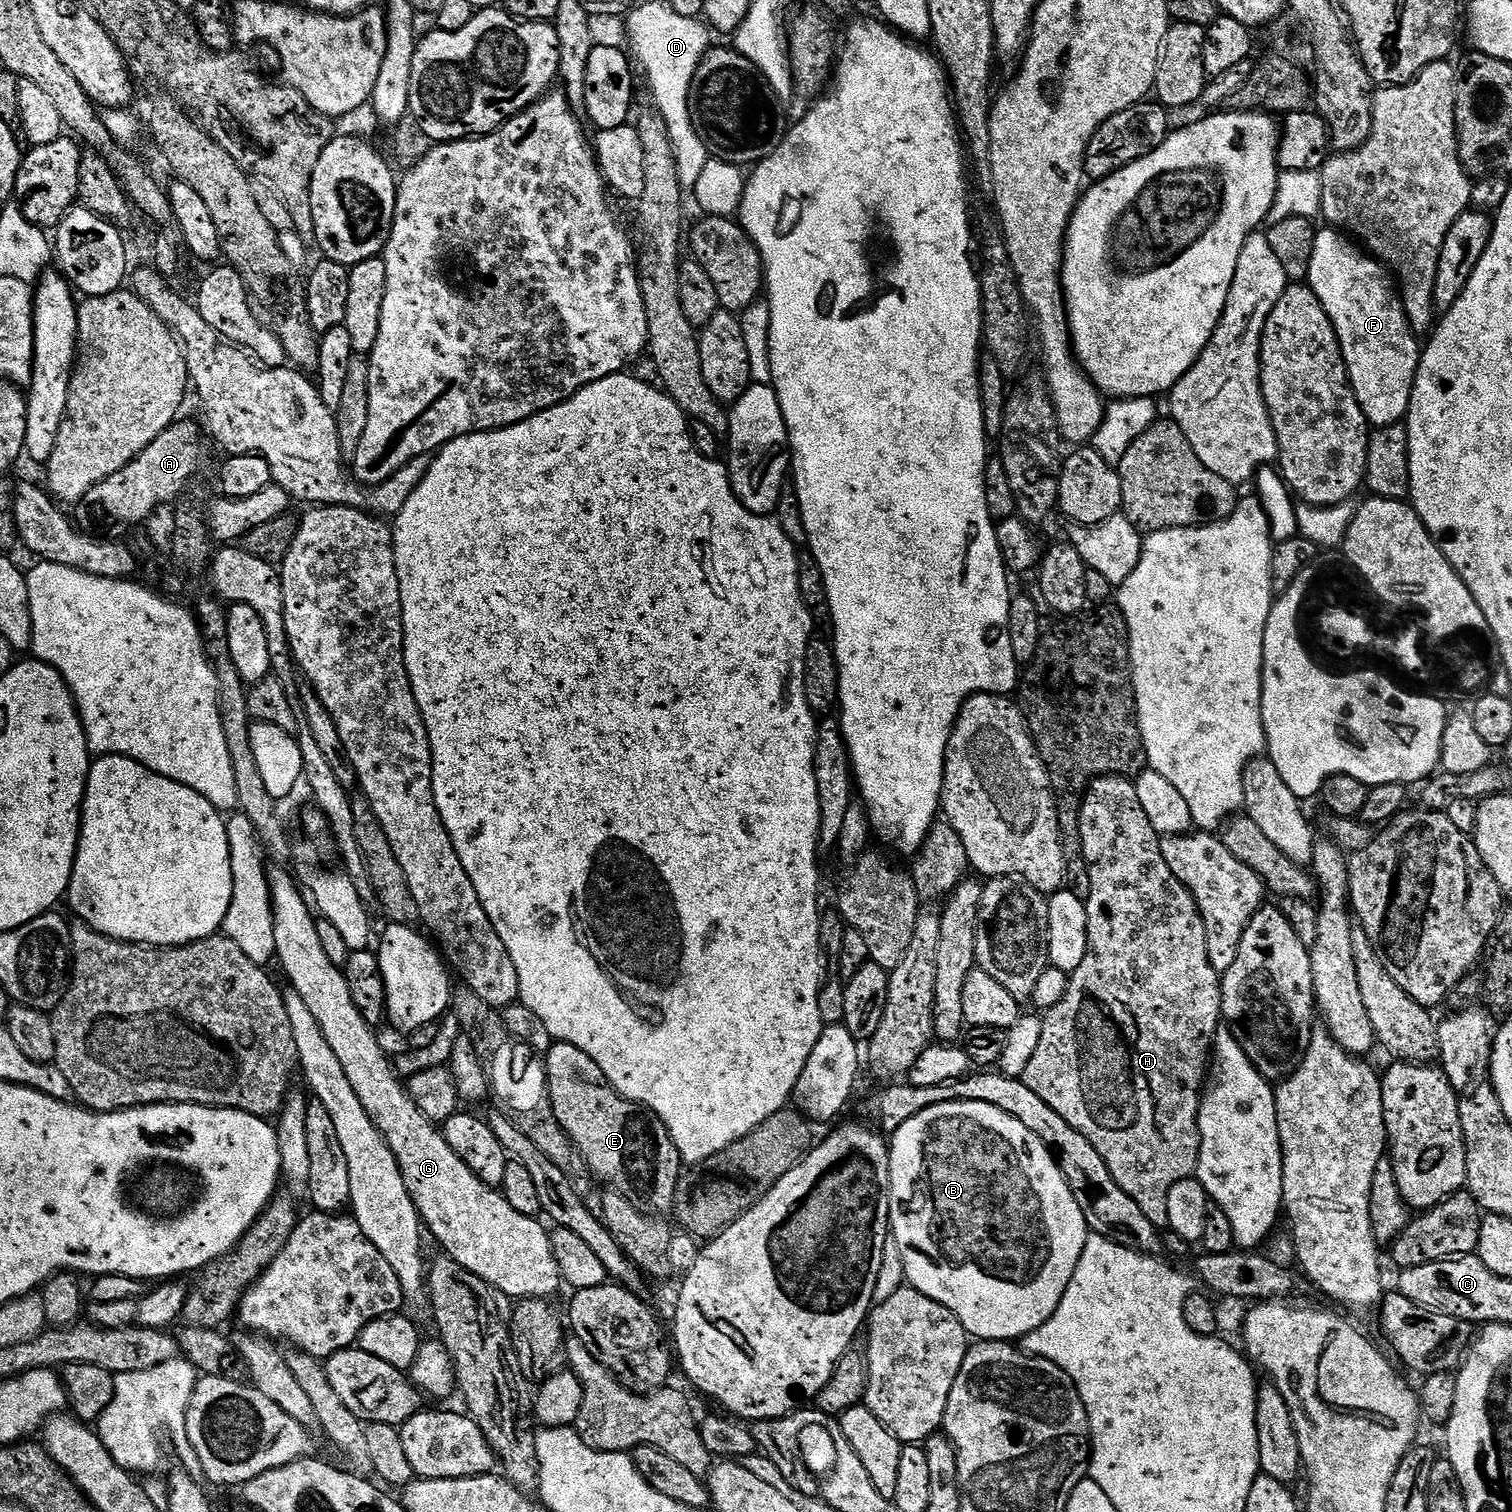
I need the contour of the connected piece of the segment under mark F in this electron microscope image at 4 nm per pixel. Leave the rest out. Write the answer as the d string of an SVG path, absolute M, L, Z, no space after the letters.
M1324 226L1316 234L1314 255L1310 258L1306 283L1322 302L1334 326L1342 350L1342 358L1346 362L1346 370L1354 390L1354 398L1358 398L1358 406L1362 406L1362 414L1366 414L1369 425L1377 429L1401 423L1408 415L1416 371L1420 369L1422 344L1421 341L1416 341L1419 340L1417 333L1413 332L1408 324L1404 302L1398 295L1397 285L1388 269L1375 256L1365 251L1359 243L1349 239L1343 231Z

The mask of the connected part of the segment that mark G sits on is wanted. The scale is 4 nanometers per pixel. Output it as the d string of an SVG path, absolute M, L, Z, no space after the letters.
M276 866L271 869L270 883L272 885L272 913L274 914L274 946L276 947L276 960L288 978L291 991L306 1002L310 1014L318 1021L326 1043L334 1049L338 1063L346 1073L350 1086L354 1086L354 1094L358 1094L358 1102L366 1106L366 1114L374 1122L374 1126L386 1138L394 1158L398 1162L400 1172L408 1187L410 1198L416 1203L416 1210L425 1229L432 1231L432 1236L441 1244L443 1251L454 1262L458 1262L470 1274L482 1278L488 1283L489 1288L499 1295L509 1298L552 1298L555 1292L562 1288L558 1262L554 1258L552 1238L549 1229L543 1228L535 1216L518 1214L510 1202L506 1202L504 1193L486 1186L484 1182L472 1173L470 1166L450 1150L443 1131L432 1123L422 1110L410 1098L405 1081L398 1075L393 1061L388 1060L380 1040L376 1037L377 1029L366 1022L364 1015L358 1010L354 1002L352 984L348 981L344 968L334 966L330 962L326 950L322 950L322 941L318 938L316 929L317 917L310 907L309 901L304 901L302 893L296 889L292 876L283 867Z

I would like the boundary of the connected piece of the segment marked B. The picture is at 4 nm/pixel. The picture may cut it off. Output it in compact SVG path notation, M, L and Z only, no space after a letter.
M950 1101L932 1105L914 1114L914 1118L902 1122L899 1130L891 1133L888 1157L890 1158L888 1227L890 1239L898 1242L907 1283L922 1294L926 1294L926 1298L934 1298L934 1302L946 1306L946 1310L950 1310L956 1315L958 1322L962 1322L969 1337L980 1342L985 1340L1016 1342L1038 1330L1038 1326L1045 1324L1054 1314L1054 1310L1058 1310L1058 1302L1062 1302L1066 1286L1070 1286L1070 1278L1074 1278L1078 1258L1082 1258L1082 1250L1090 1235L1086 1218L1083 1217L1082 1210L1075 1201L1052 1149L1041 1142L1037 1134L1022 1126L1022 1122L1010 1114L1003 1113L996 1106L987 1105L986 1102Z

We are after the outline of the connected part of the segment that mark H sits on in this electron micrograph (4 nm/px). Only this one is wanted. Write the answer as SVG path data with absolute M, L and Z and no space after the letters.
M1097 776L1088 785L1080 802L1080 837L1086 866L1090 874L1090 894L1086 901L1088 915L1088 953L1082 958L1082 966L1068 977L1068 992L1058 1006L1047 1009L1042 1019L1042 1039L1030 1066L1026 1066L1023 1081L1030 1090L1042 1098L1051 1110L1060 1114L1079 1134L1086 1138L1090 1145L1098 1150L1102 1161L1106 1162L1115 1182L1138 1204L1150 1222L1157 1226L1168 1223L1166 1202L1170 1199L1170 1189L1174 1182L1189 1179L1195 1173L1196 1164L1200 1161L1200 1098L1206 1083L1206 1073L1210 1068L1210 1057L1216 1043L1216 1031L1222 1027L1220 1014L1220 981L1221 973L1210 966L1210 954L1206 954L1206 926L1202 914L1186 886L1170 874L1166 858L1162 858L1160 849L1161 835L1150 826L1142 802L1138 802L1138 790L1135 783L1126 776Z

